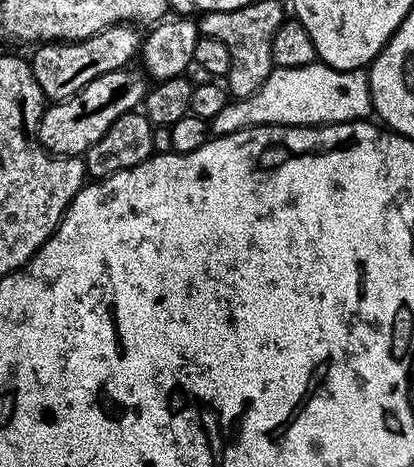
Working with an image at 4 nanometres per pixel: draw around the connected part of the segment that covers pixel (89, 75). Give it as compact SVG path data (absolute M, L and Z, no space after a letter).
M112 25L106 31L98 35L88 37L85 41L66 41L63 43L44 43L39 46L40 49L33 57L30 57L32 74L34 79L38 79L38 87L44 92L45 98L49 102L64 101L70 95L82 91L86 83L98 79L98 75L106 75L115 69L125 68L132 56L139 54L142 49L142 33L139 28L127 25Z

